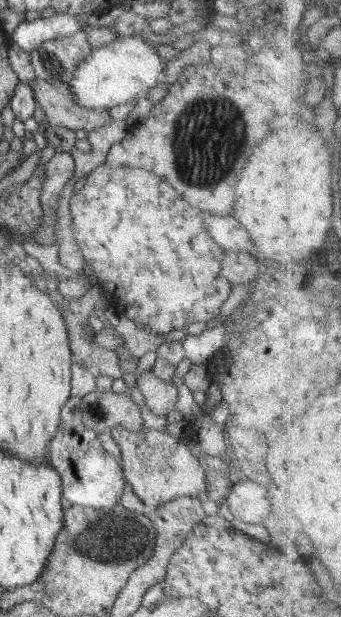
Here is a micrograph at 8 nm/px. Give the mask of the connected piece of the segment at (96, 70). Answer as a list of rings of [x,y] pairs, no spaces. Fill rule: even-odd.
[[[138,33],[130,34],[126,38],[116,38],[104,48],[92,51],[79,63],[73,74],[73,79],[67,84],[75,96],[75,101],[80,106],[109,110],[112,106],[118,106],[118,104],[131,102],[135,98],[147,96],[149,90],[157,86],[165,77],[167,62],[156,53],[154,43],[149,44]]]

